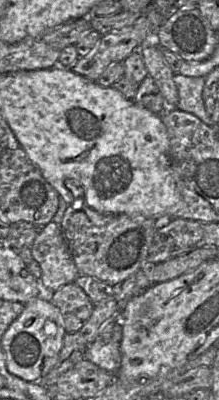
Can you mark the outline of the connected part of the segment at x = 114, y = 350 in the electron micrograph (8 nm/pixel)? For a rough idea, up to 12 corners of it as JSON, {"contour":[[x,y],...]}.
{"contour":[[122,326],[111,340],[97,338],[84,359],[115,375],[121,365]]}

